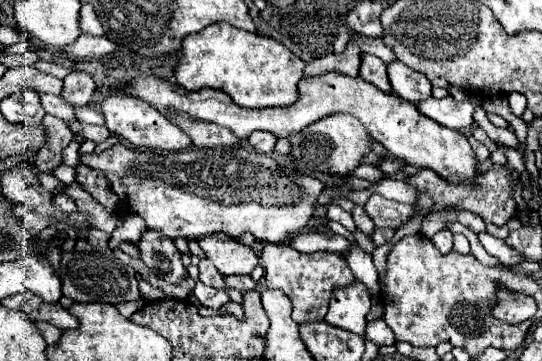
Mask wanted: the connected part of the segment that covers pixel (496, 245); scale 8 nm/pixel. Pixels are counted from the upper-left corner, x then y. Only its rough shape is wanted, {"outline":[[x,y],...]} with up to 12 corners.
{"outline":[[482,232],[480,238],[486,252],[506,266],[526,260],[504,240]]}

